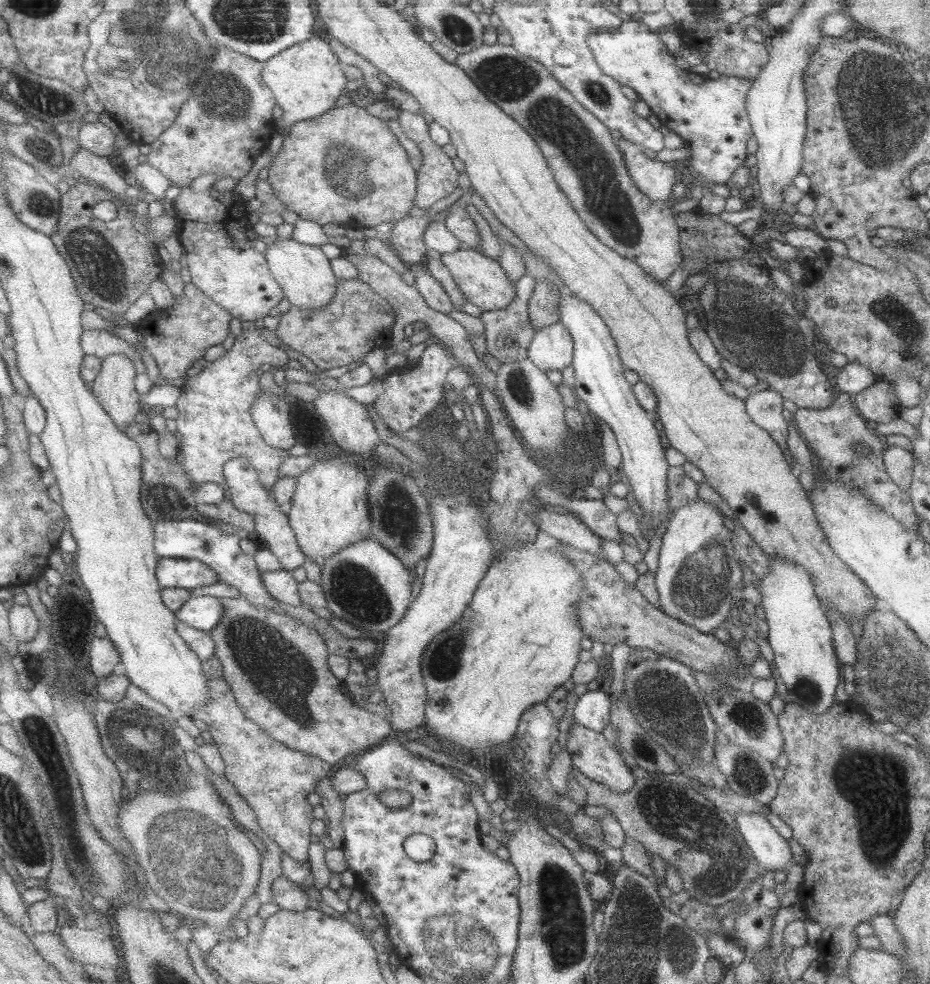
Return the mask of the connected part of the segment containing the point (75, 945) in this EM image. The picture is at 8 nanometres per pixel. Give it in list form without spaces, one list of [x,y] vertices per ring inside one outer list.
[[[73,921],[71,926],[60,929],[62,939],[75,954],[77,960],[85,964],[113,966],[119,964],[119,950],[115,937],[107,934],[102,928],[87,929]]]

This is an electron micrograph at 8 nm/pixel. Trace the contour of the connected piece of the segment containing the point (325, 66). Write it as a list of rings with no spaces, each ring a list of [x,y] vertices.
[[[313,38],[293,48],[280,52],[264,66],[265,82],[273,89],[279,106],[286,112],[276,121],[278,133],[286,133],[296,123],[323,116],[337,106],[338,100],[347,94],[347,76],[343,63],[331,50],[331,44],[323,38]]]

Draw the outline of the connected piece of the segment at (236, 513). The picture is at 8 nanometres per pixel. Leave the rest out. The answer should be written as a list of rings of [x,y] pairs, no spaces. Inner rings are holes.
[[[256,321],[242,322],[242,335],[234,341],[226,356],[210,362],[201,374],[189,377],[186,385],[182,386],[184,391],[177,406],[180,414],[176,420],[177,430],[182,435],[177,457],[192,476],[193,482],[197,486],[205,482],[217,482],[225,488],[223,502],[213,504],[214,519],[244,529],[250,537],[255,537],[255,517],[241,512],[235,506],[224,473],[225,463],[234,458],[248,458],[257,468],[260,481],[272,490],[280,479],[283,462],[291,456],[289,450],[270,445],[253,421],[252,402],[261,392],[257,370],[263,364],[285,369],[289,362],[285,350],[271,344],[262,329]]]

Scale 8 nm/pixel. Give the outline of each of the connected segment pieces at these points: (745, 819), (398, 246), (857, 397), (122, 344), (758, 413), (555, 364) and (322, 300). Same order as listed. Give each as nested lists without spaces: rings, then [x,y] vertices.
[[[737,813],[737,830],[763,870],[779,870],[793,864],[790,848],[761,813]]]
[[[429,213],[417,218],[407,216],[396,223],[387,236],[392,248],[409,266],[427,261],[428,244],[424,239],[426,228],[433,221],[439,221],[437,213]]]
[[[877,378],[871,386],[852,394],[853,404],[864,419],[885,424],[898,417],[899,405],[893,404],[890,398],[889,382]]]
[[[107,329],[85,330],[82,345],[89,355],[107,358],[113,354],[125,354],[131,359],[141,359],[140,352],[129,342]]]
[[[764,389],[750,393],[743,400],[746,414],[757,425],[766,430],[777,444],[785,461],[792,463],[794,458],[786,444],[787,423],[781,414],[783,398],[773,389]]]
[[[559,321],[537,331],[530,346],[530,359],[546,373],[565,370],[572,363],[573,345],[569,329]]]
[[[276,238],[265,250],[273,277],[284,289],[284,295],[291,304],[302,309],[320,309],[328,305],[336,295],[339,278],[333,271],[332,261],[320,246],[311,246],[295,240]]]

